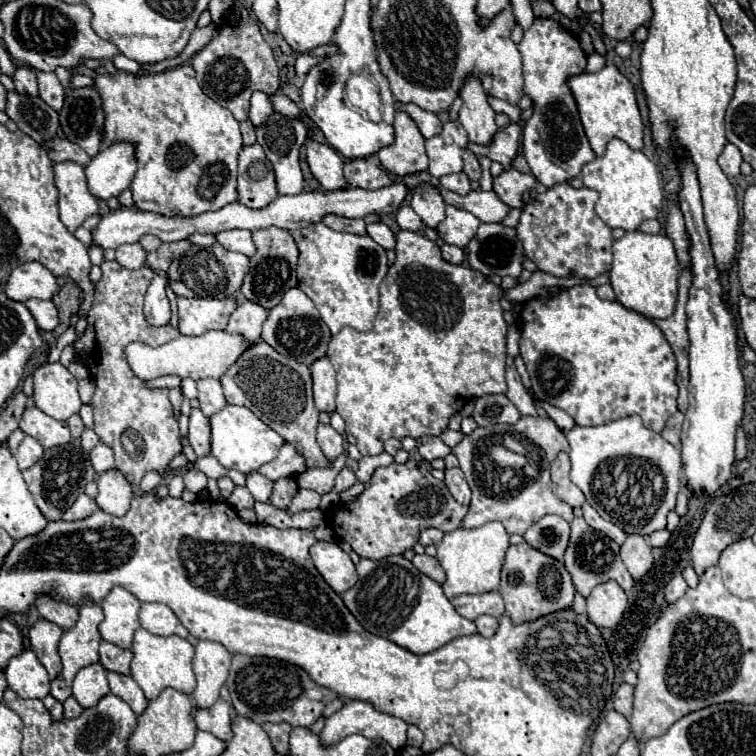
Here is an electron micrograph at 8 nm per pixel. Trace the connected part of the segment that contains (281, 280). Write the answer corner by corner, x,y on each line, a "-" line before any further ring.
276,226
256,230
252,234
252,238
256,244
256,254
250,258
250,272
246,274
240,292
242,292
242,296
246,296
246,300
262,304
264,308
270,310
282,300
282,296
284,296
284,292
288,292
288,288
294,288
298,284
298,280
296,280
298,246
288,230
282,230

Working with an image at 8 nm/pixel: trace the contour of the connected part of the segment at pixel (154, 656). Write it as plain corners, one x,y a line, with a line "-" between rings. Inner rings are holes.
138,628
134,634
134,646
132,646
134,658
130,664
130,676
134,682
142,688
144,696
148,700
158,698
158,694
164,688
176,688
178,692
192,694
196,688
196,678
192,674
192,656
194,656
194,646
180,638
180,636
154,636
144,628

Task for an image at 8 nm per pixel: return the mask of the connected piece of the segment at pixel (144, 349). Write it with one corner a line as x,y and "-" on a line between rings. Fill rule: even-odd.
212,330
206,332
202,336
178,336
176,340
170,340
168,344
162,346
148,346
148,344
140,344
140,342
132,342
128,344
126,352
126,360
134,372
136,378
140,380
152,380
152,378
160,378
160,376
178,376
178,378
192,378
192,380
200,380
200,378
220,378
232,364
236,364
236,360
240,358
240,352
244,352
244,348
250,348
252,344
248,344
248,340
244,340
244,336
236,336
236,332
226,332
226,330

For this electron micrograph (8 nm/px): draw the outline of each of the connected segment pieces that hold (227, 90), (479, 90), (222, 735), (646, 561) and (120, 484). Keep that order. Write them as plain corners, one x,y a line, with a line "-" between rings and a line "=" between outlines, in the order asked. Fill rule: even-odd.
238,8
236,22
222,26
220,34
212,38
206,48
194,54
192,68
196,70
196,80
202,86
202,90
216,104
228,108
238,122
248,118
250,96
256,90
262,90
266,94
276,94
280,84
278,66
272,48
260,34
258,20
246,8
=
470,74
460,90
460,98
464,100
464,104
460,108
458,120
468,132
470,142
488,144
490,138
498,132
498,126
494,122
496,112
488,102
486,90
482,88
482,80
=
220,698
212,708
196,708
192,712
192,718
196,722
198,730
212,732
220,740
230,740
232,730
230,730
230,704
=
630,534
626,542
620,546
620,558
634,580
640,580
654,564
652,546
644,536
636,536
636,534
=
108,470
100,474
96,504
104,512
112,516
124,516
126,510
130,508
130,500
132,500
132,486
122,476
122,472

